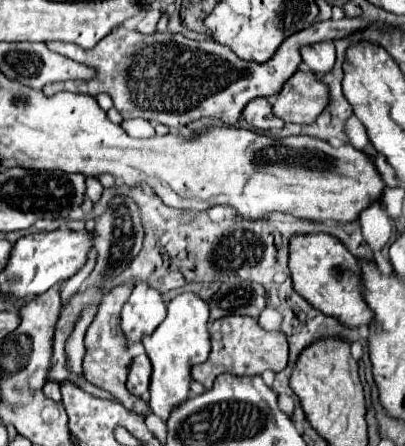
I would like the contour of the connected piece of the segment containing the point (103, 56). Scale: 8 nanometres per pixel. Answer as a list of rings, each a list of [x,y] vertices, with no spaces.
[[[342,18],[342,20],[324,20],[314,22],[312,26],[286,38],[276,54],[264,62],[244,62],[212,40],[190,40],[182,34],[172,32],[154,32],[150,36],[140,34],[138,30],[128,30],[124,24],[106,34],[94,48],[84,50],[70,42],[46,42],[52,52],[58,52],[76,62],[84,62],[96,68],[96,78],[92,82],[58,82],[48,84],[42,92],[52,96],[60,90],[80,92],[88,96],[98,96],[106,92],[114,108],[122,118],[144,118],[150,122],[160,122],[166,126],[186,126],[200,118],[218,118],[228,126],[234,126],[240,118],[242,108],[254,98],[272,98],[276,96],[284,82],[298,70],[300,48],[306,44],[322,40],[338,40],[356,32],[368,22],[362,18]]]

